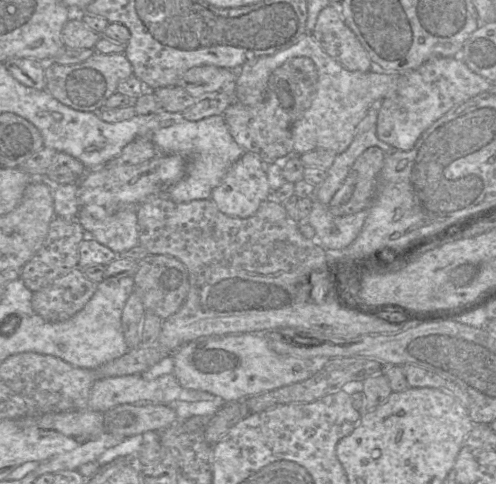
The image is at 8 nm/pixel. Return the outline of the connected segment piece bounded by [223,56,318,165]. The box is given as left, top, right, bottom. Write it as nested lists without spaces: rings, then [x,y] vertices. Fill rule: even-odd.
[[[294,57],[277,67],[269,76],[265,97],[255,106],[234,100],[223,117],[230,134],[245,151],[256,154],[265,165],[282,162],[293,153],[292,126],[311,106],[316,94],[318,74],[309,57]]]

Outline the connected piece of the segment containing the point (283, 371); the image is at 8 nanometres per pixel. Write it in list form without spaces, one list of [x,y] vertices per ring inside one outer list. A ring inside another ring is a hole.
[[[250,333],[201,337],[188,342],[171,355],[174,360],[172,374],[183,388],[208,392],[221,397],[226,403],[236,402],[253,395],[307,380],[320,371],[330,360],[327,357],[302,359],[277,354],[269,348],[264,334]]]

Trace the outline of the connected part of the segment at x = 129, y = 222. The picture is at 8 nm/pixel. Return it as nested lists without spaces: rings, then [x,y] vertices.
[[[98,205],[81,206],[77,221],[87,236],[117,254],[128,251],[139,244],[137,206],[123,205],[109,213]]]

